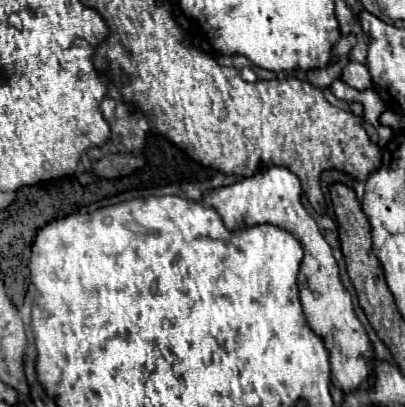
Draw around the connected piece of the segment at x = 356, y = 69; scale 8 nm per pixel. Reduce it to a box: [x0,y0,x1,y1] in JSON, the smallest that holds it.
[341,62,373,90]

